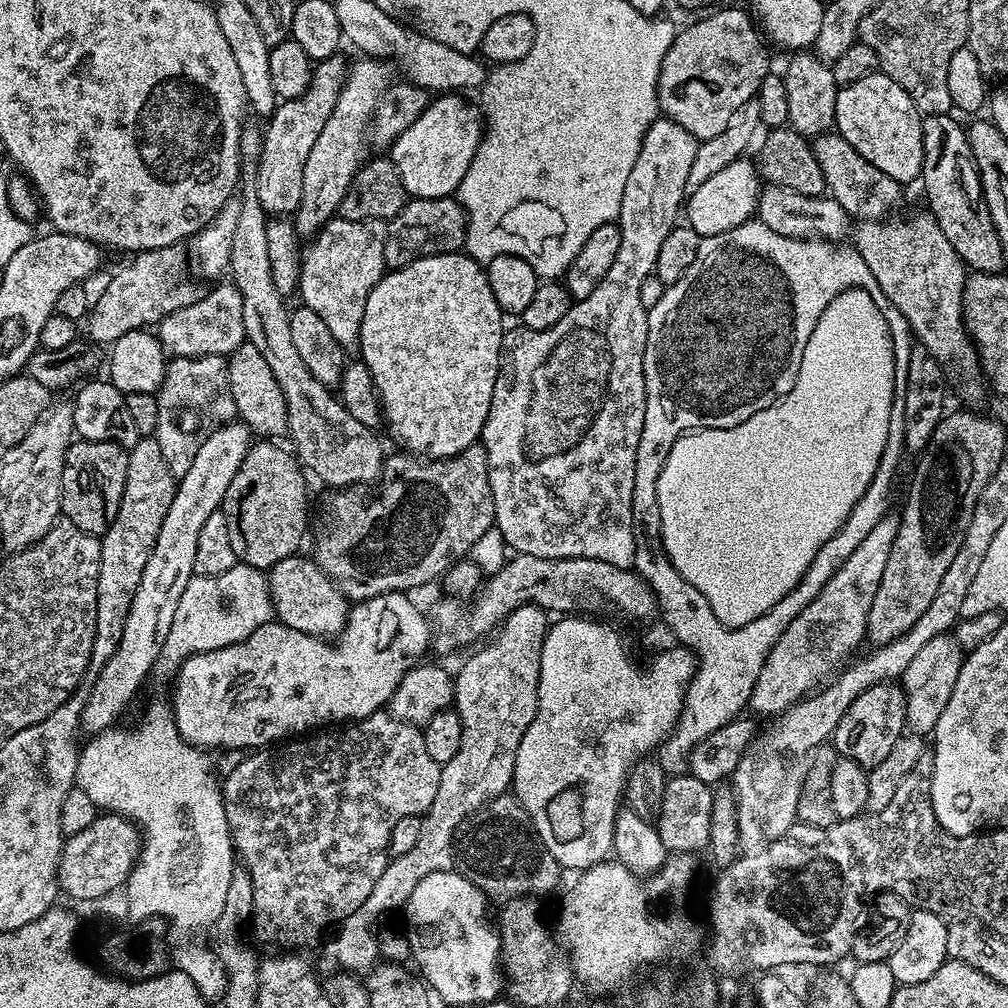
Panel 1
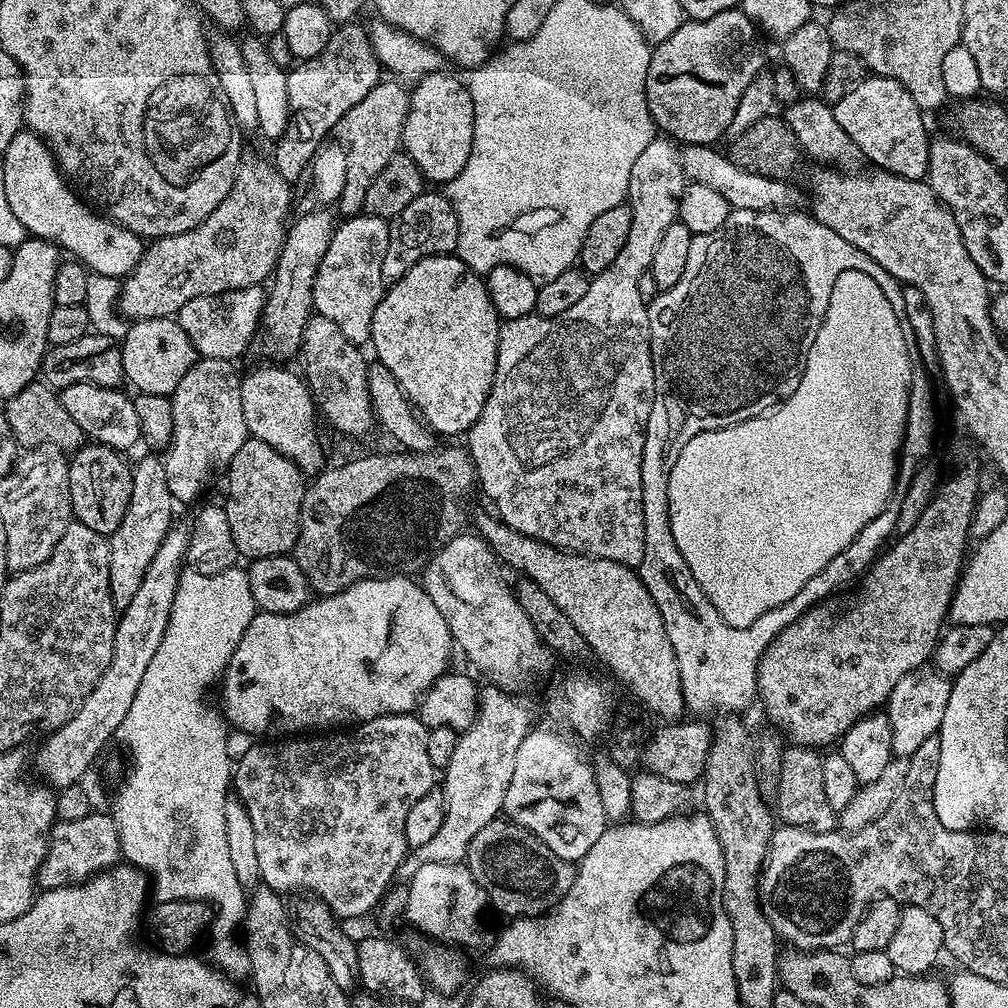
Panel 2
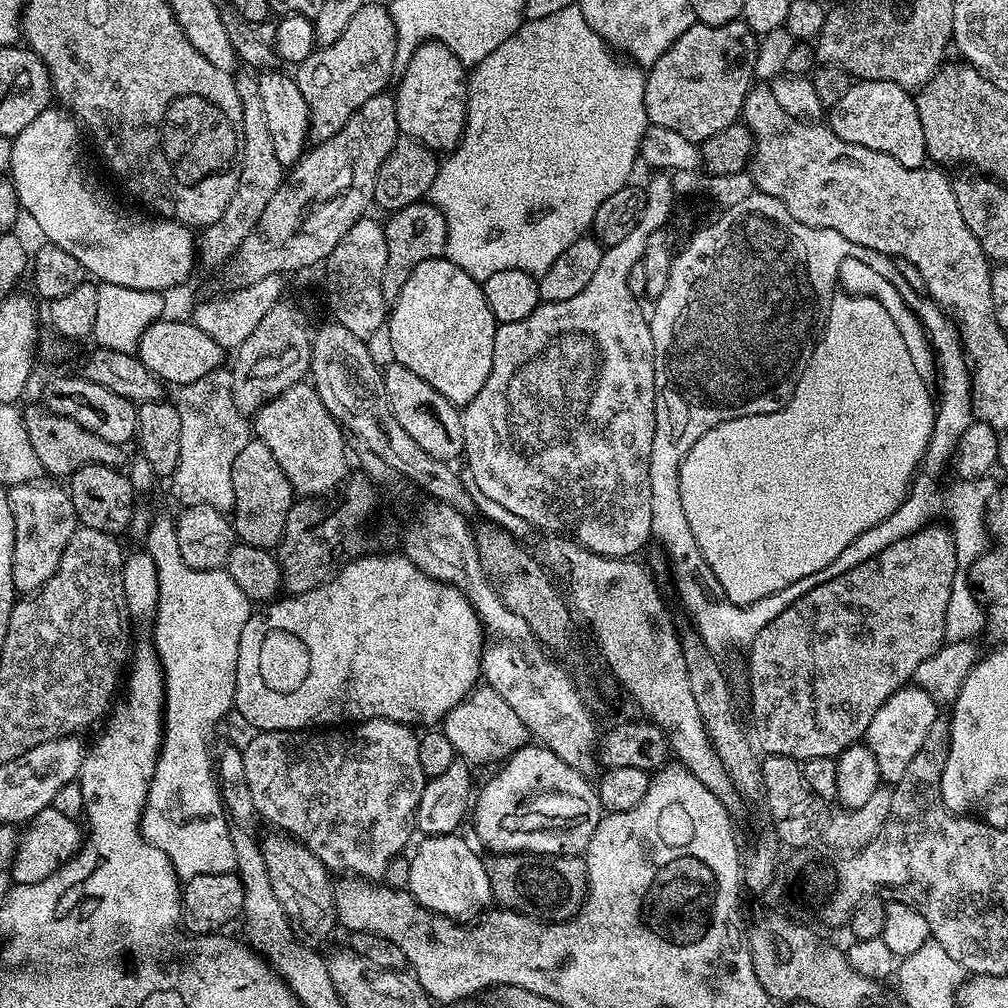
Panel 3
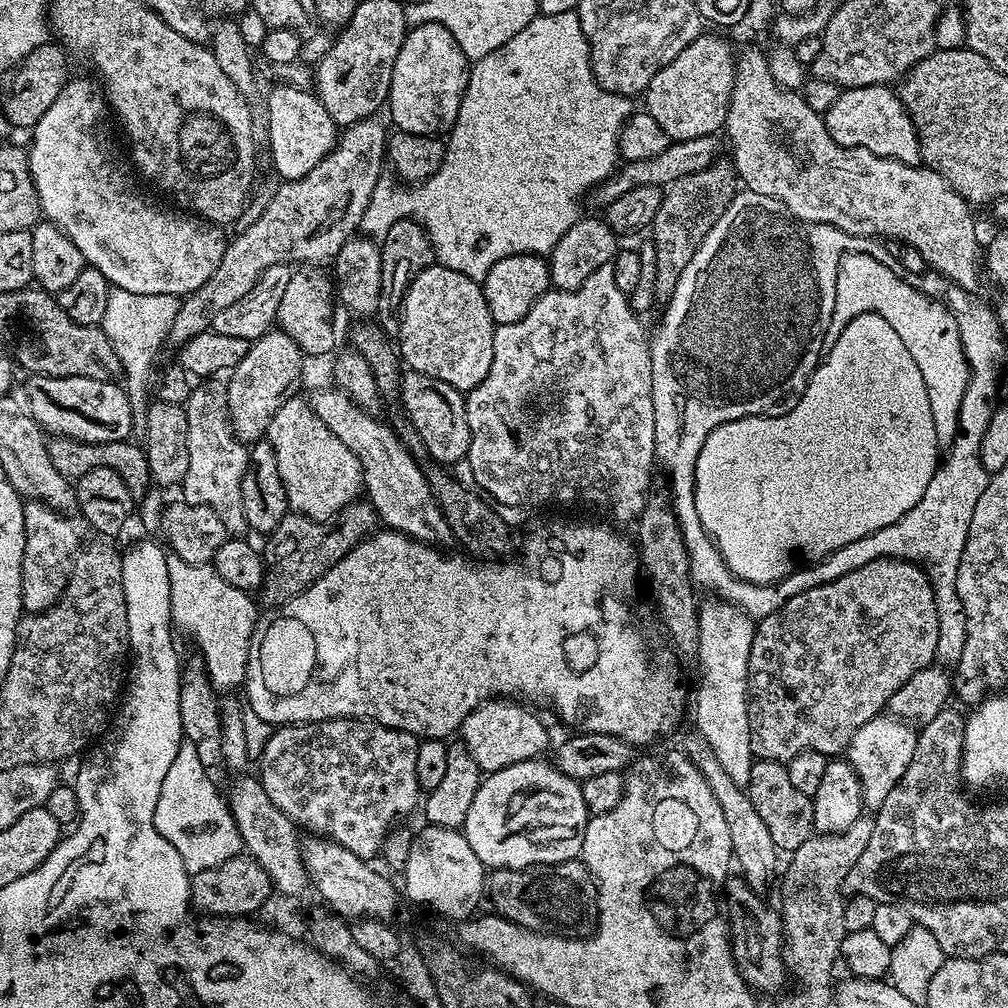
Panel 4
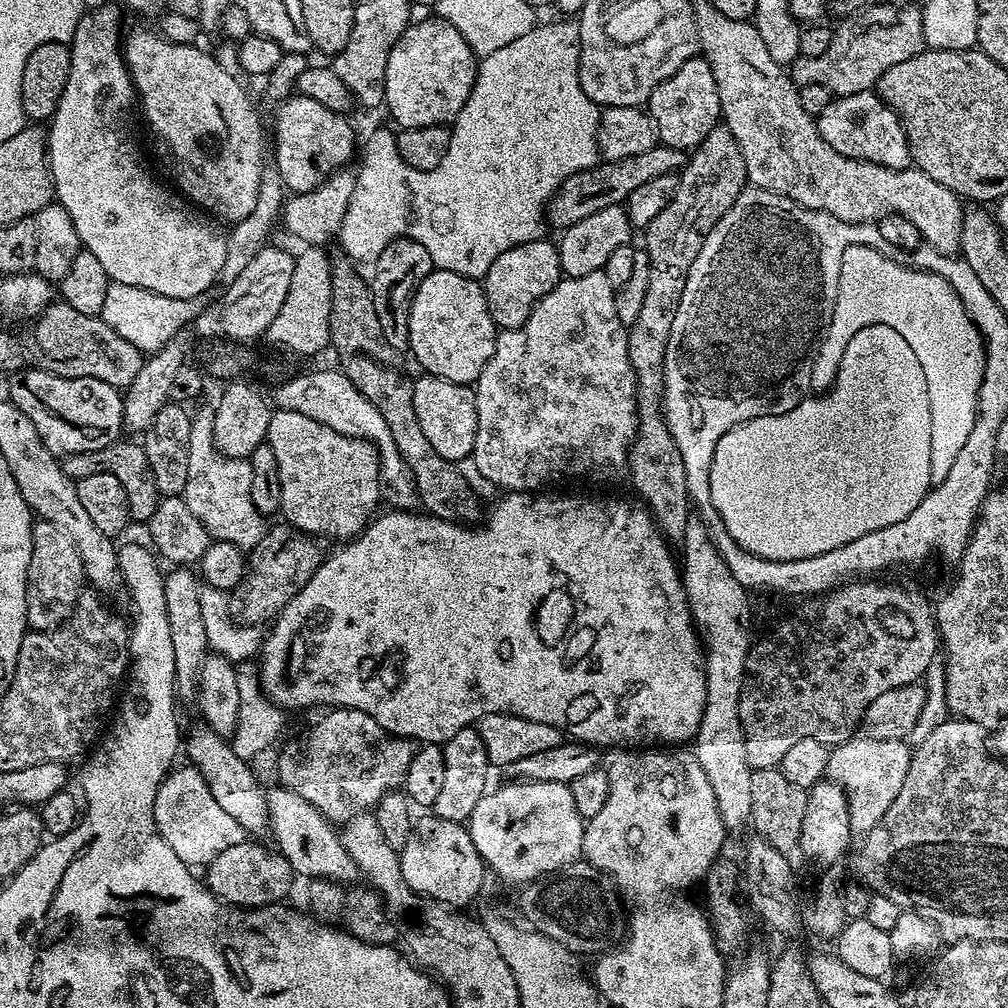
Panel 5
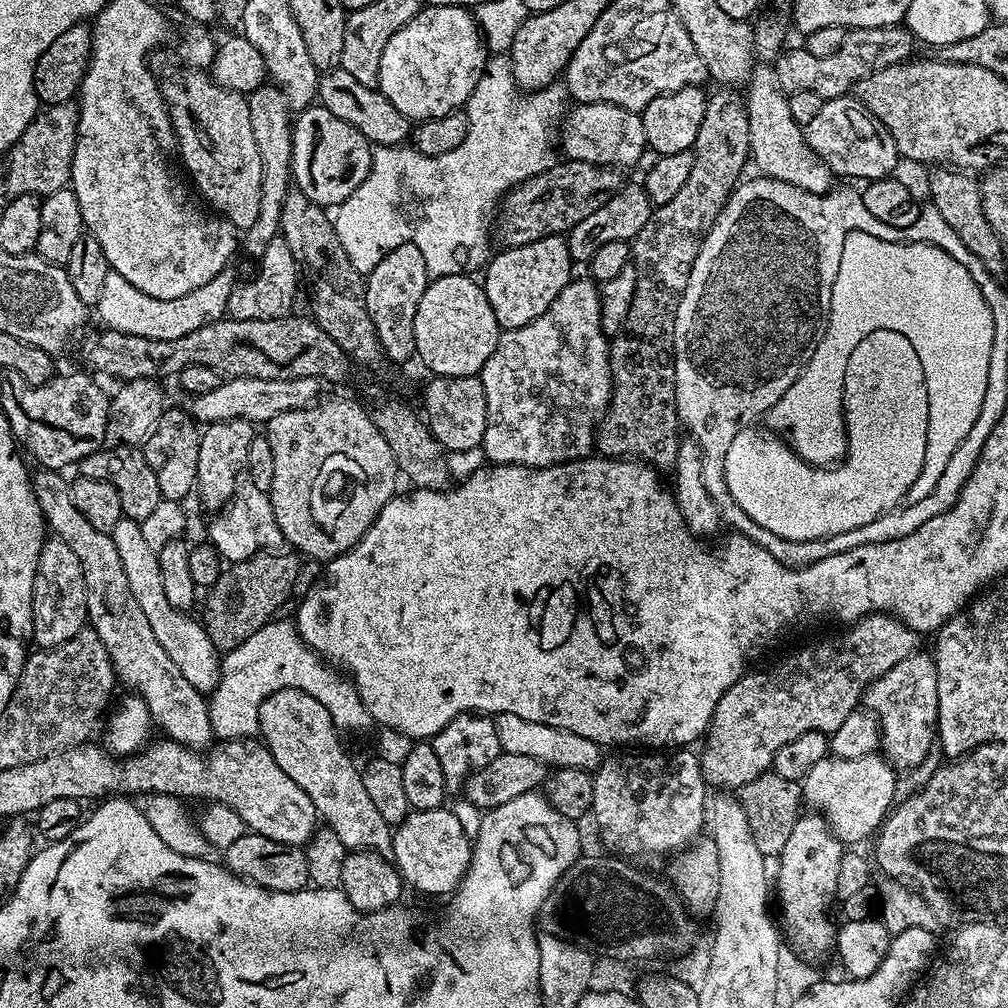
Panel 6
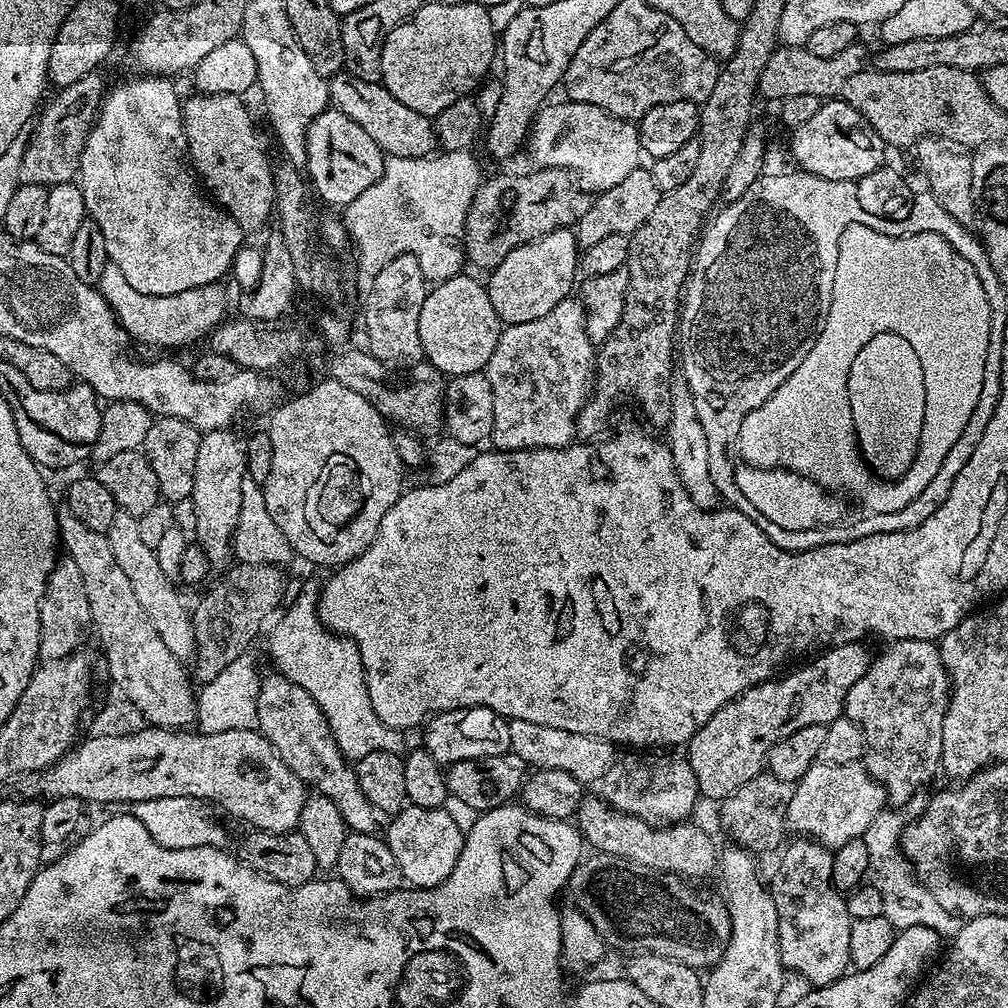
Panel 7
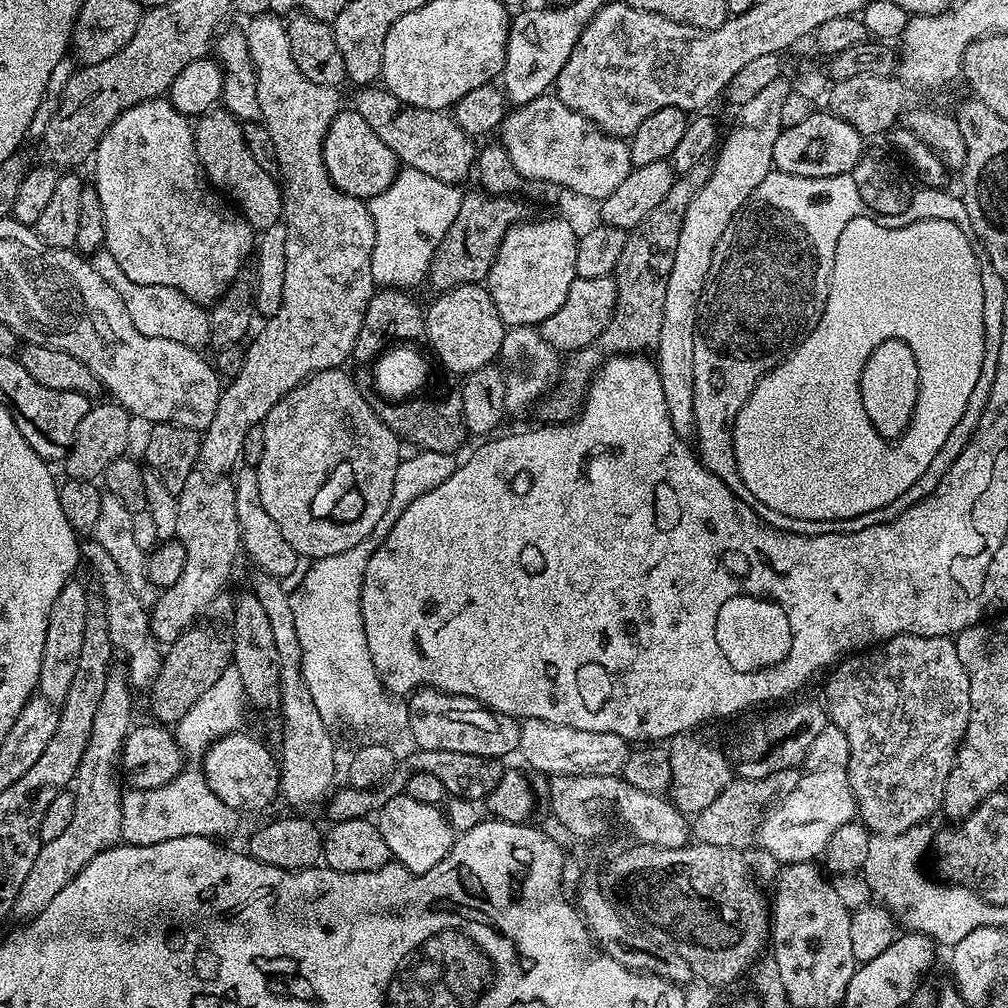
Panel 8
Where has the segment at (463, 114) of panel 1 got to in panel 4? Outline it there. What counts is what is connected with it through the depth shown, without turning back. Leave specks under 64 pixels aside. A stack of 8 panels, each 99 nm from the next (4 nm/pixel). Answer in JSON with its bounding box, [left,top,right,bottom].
[388,23,470,136]

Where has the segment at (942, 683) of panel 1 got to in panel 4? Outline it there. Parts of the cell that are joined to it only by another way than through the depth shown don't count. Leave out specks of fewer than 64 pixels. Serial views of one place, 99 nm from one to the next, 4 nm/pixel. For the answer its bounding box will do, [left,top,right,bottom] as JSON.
[846,714,917,810]

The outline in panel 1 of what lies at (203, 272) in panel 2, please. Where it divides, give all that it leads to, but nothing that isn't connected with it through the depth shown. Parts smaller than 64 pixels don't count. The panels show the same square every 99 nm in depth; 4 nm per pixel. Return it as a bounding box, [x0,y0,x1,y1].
[86,245,199,346]

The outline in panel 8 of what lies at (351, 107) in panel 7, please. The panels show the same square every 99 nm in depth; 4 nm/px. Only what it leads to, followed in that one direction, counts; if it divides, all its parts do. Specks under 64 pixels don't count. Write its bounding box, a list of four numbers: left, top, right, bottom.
[351,86,478,185]

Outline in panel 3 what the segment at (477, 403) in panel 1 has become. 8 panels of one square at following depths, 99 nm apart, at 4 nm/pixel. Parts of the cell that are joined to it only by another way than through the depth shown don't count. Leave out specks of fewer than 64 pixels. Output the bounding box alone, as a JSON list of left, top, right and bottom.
[386,258,497,406]

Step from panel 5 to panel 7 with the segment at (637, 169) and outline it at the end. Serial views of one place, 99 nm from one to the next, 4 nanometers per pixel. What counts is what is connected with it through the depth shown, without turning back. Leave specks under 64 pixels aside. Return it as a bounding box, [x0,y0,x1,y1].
[464,168,593,270]

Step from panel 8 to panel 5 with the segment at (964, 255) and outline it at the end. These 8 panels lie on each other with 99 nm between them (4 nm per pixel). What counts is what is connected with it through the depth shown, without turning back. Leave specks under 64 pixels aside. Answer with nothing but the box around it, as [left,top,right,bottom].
[812,244,984,486]

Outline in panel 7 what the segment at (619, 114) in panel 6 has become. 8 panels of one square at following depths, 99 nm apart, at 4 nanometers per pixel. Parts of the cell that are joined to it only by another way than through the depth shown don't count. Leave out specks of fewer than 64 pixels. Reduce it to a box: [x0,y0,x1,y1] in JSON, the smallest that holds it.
[526,100,642,194]

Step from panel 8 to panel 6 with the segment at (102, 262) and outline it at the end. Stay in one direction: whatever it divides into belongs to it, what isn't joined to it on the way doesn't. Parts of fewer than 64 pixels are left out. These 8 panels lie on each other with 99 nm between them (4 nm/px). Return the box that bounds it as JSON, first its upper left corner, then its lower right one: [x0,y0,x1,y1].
[94,267,238,338]

